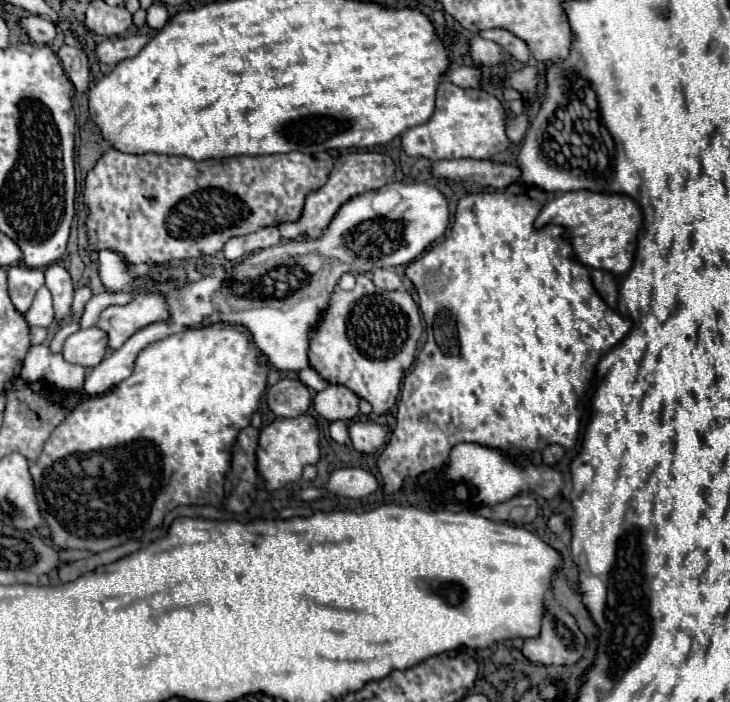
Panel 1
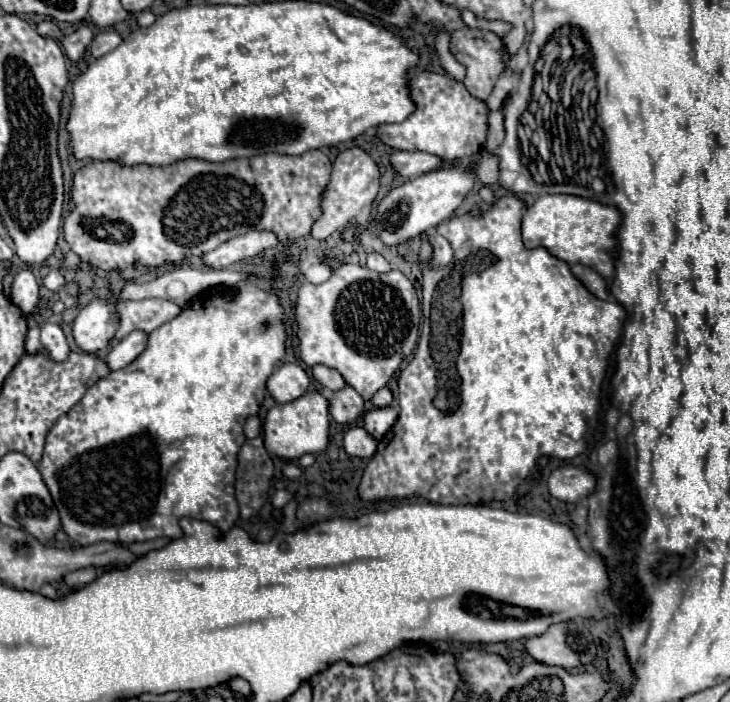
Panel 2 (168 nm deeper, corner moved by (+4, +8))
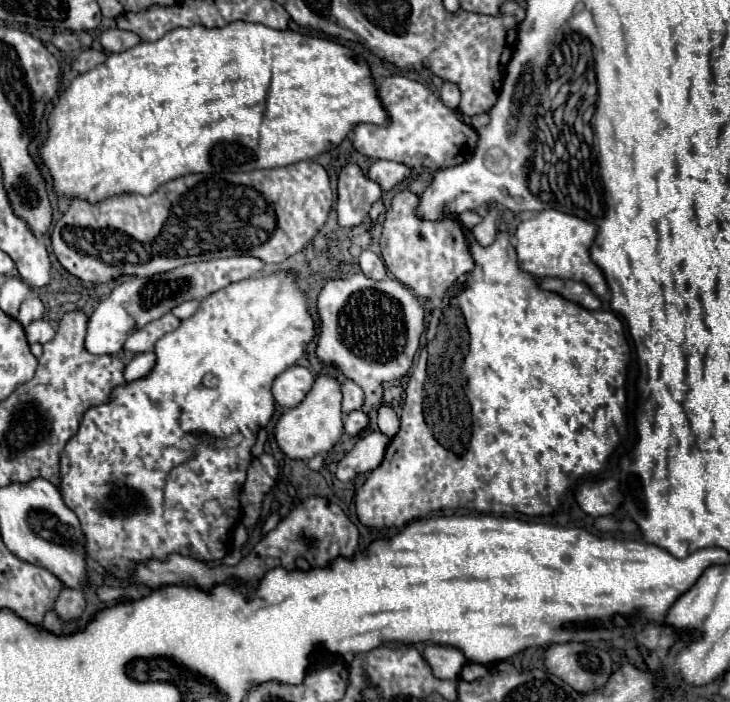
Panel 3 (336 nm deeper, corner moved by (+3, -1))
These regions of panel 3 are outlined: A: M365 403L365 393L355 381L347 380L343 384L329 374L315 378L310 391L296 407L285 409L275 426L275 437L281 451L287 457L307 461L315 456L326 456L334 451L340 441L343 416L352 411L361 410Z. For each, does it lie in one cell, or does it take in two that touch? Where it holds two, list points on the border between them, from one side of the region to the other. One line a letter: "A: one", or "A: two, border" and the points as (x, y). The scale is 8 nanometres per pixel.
A: two, border (342, 384), (340, 387), (342, 393), (340, 409), (343, 415)

